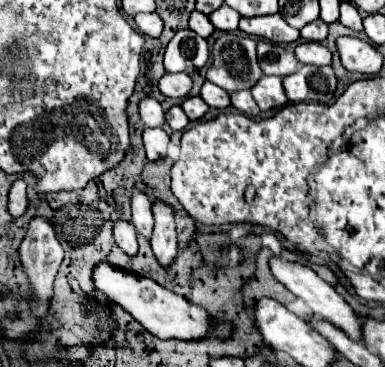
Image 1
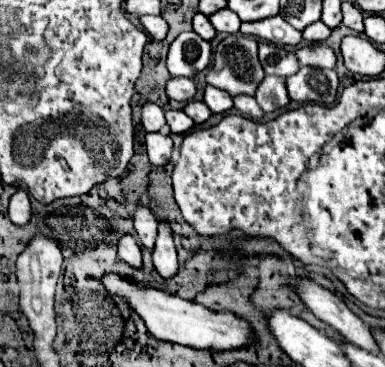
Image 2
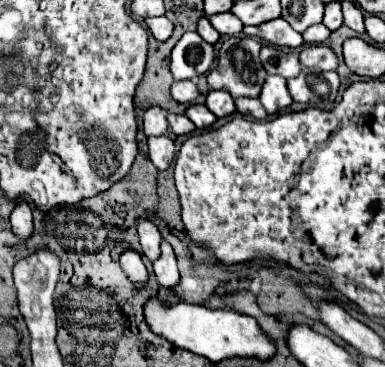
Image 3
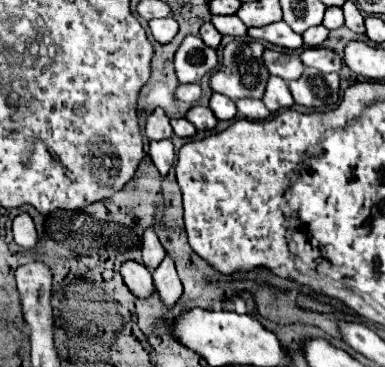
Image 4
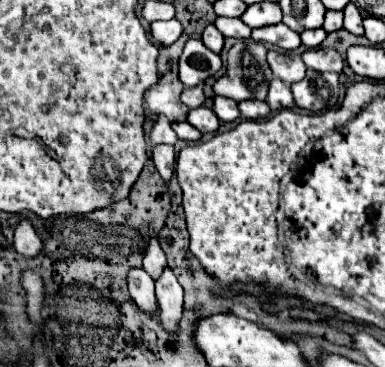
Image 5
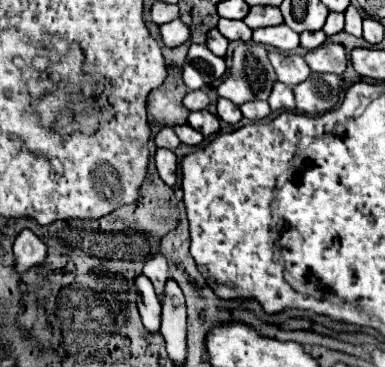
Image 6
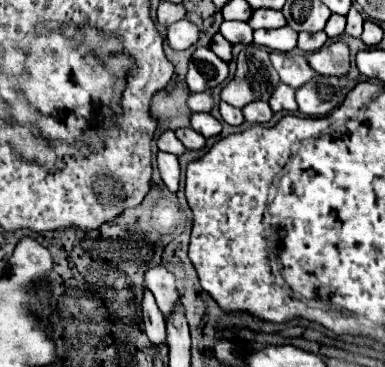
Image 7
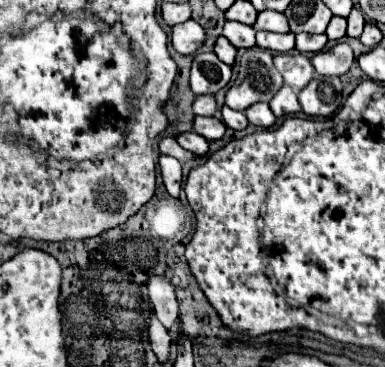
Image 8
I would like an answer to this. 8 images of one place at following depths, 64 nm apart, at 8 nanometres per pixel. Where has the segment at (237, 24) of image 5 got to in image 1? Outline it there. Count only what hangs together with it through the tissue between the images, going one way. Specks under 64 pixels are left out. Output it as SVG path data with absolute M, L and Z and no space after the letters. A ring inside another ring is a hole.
M222 4L216 12L212 12L210 16L210 22L218 28L218 30L224 30L224 32L234 32L238 30L238 20L240 20L240 14L232 8L228 8L226 4Z

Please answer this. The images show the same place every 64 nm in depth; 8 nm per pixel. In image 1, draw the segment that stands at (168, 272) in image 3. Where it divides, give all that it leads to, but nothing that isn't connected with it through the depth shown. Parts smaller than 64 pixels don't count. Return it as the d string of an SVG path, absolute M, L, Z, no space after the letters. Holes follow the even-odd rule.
M154 202L154 234L152 234L152 250L154 258L162 268L168 268L174 264L178 254L178 242L176 242L176 224L174 224L174 210L164 202Z

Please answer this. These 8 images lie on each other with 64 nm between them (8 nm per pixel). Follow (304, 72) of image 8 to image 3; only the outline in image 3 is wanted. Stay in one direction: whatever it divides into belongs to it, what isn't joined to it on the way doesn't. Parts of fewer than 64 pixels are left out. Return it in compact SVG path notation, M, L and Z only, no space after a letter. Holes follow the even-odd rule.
M262 46L260 60L262 60L262 66L266 68L268 74L278 74L286 80L296 78L302 70L296 50L278 50L272 46Z

